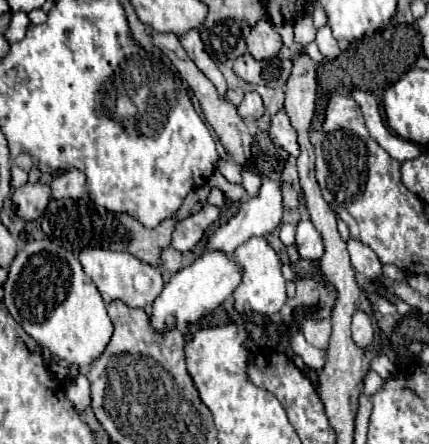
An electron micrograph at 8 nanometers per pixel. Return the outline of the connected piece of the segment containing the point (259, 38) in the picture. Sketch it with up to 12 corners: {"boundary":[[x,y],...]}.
{"boundary":[[260,19],[246,43],[254,59],[270,59],[282,49],[276,27]]}

